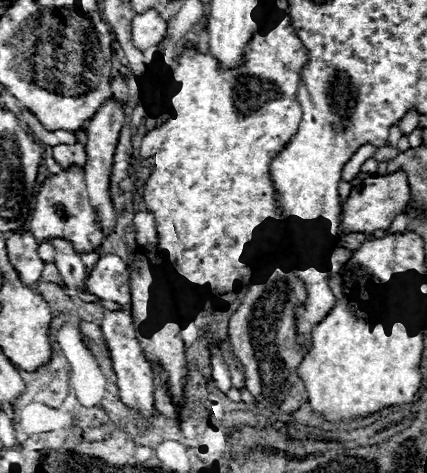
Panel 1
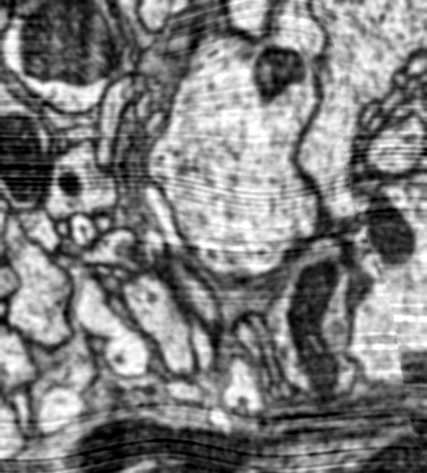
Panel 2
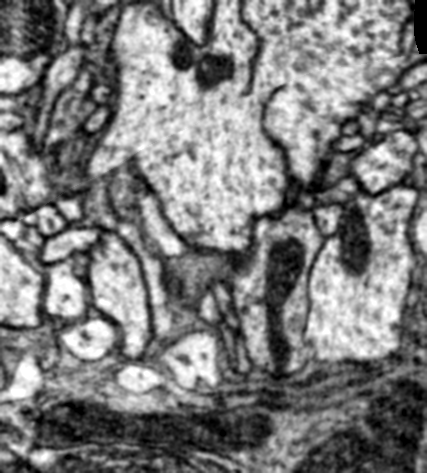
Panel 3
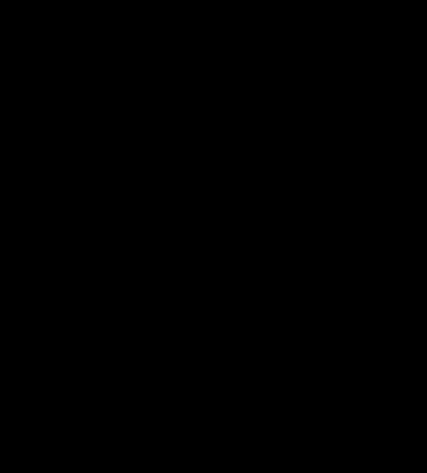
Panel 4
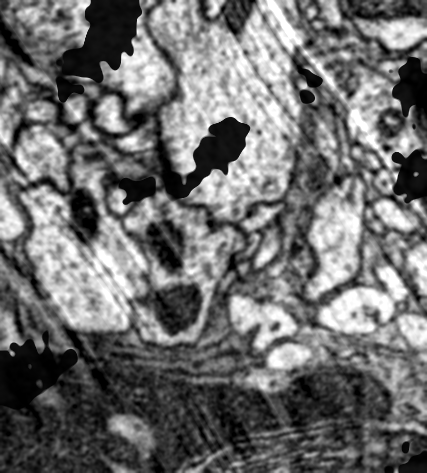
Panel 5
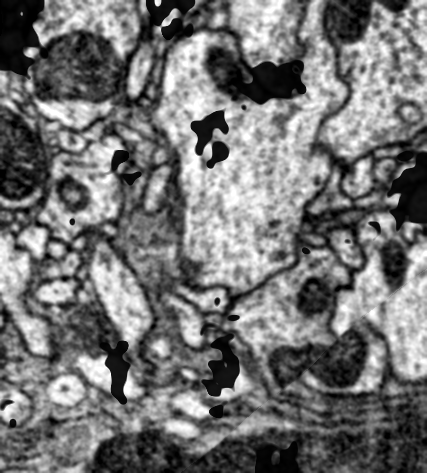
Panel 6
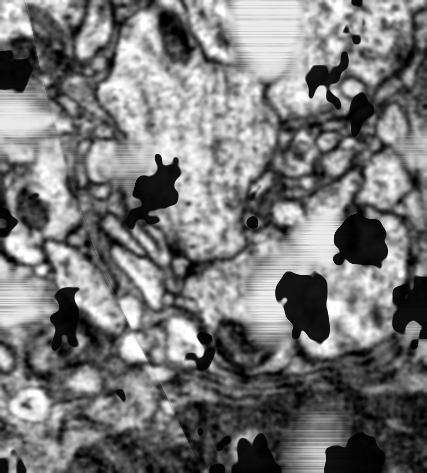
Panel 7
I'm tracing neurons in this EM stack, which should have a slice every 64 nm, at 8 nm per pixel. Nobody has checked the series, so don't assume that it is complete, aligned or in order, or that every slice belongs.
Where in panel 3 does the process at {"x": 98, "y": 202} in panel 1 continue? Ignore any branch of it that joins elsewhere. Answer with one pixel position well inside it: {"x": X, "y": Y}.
{"x": 62, "y": 74}

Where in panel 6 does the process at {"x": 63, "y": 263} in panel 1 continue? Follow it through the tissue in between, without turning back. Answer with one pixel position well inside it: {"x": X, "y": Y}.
{"x": 71, "y": 266}

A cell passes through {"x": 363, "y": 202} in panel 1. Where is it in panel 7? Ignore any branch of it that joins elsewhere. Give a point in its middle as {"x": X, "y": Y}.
{"x": 386, "y": 178}

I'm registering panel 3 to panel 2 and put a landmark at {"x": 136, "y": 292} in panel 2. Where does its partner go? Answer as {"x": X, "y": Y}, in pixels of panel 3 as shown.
{"x": 111, "y": 283}

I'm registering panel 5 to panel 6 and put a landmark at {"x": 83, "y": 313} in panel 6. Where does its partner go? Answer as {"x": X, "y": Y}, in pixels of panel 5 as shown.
{"x": 384, "y": 237}

